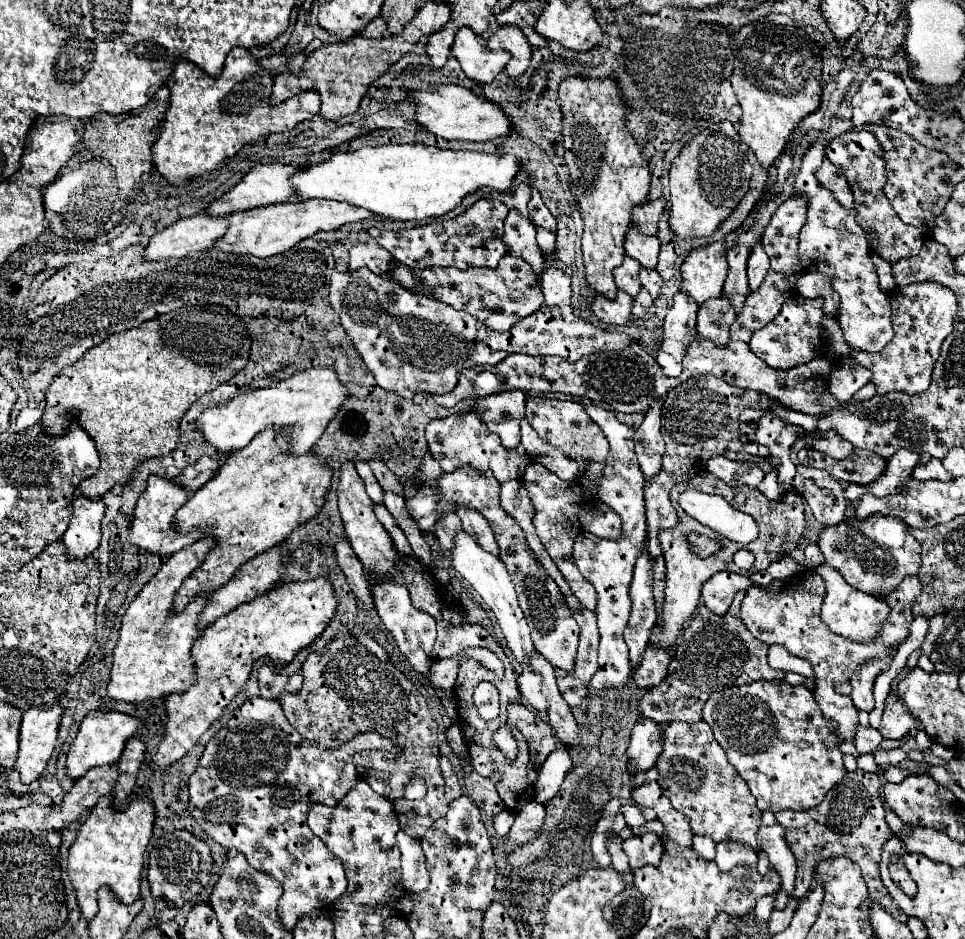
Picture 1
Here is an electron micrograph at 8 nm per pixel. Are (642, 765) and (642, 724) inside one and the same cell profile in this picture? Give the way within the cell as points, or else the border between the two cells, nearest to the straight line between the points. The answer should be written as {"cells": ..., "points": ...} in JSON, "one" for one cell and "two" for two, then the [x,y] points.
{"cells":"one","points":[[644,745]]}

